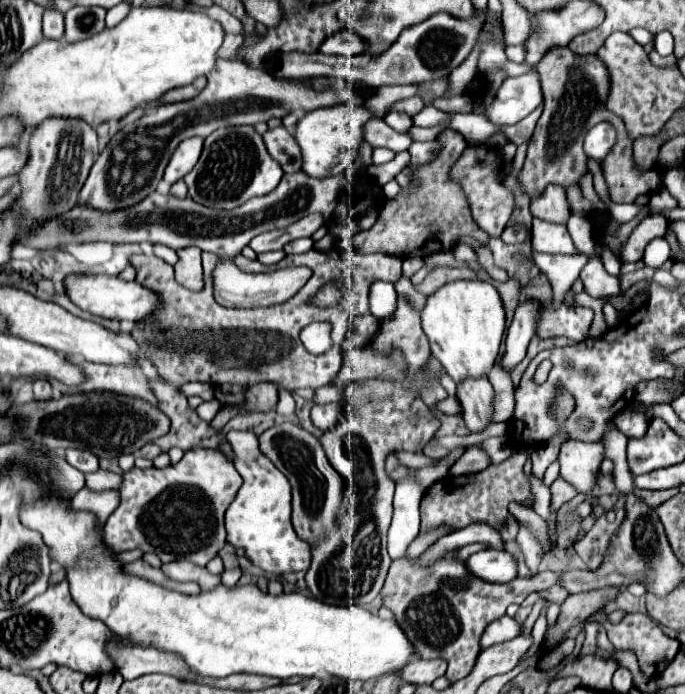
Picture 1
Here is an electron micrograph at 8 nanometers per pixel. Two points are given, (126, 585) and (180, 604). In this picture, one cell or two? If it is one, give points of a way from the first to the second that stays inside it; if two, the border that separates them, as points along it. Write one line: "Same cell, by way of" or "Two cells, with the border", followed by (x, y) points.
Same cell, by way of (153, 604)

